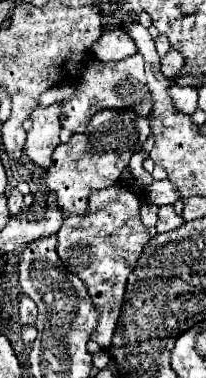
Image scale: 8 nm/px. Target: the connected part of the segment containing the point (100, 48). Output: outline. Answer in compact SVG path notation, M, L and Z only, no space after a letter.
M123 29L103 31L101 39L93 45L93 55L99 61L123 61L135 53L135 43Z

